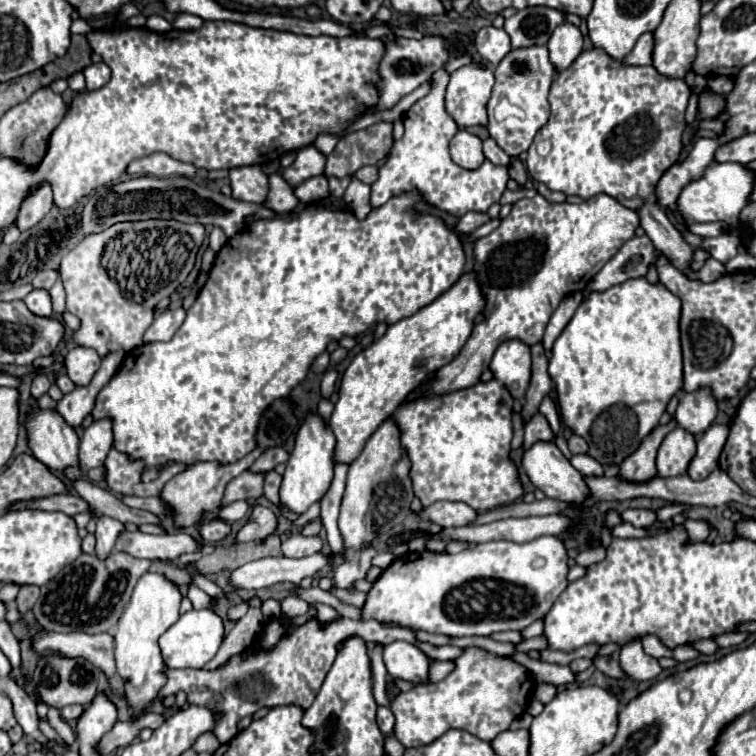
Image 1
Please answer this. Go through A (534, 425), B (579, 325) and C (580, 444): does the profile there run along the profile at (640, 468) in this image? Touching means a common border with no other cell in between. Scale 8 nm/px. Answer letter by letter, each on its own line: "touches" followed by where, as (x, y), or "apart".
A: apart
B: touches (639, 445)
C: apart

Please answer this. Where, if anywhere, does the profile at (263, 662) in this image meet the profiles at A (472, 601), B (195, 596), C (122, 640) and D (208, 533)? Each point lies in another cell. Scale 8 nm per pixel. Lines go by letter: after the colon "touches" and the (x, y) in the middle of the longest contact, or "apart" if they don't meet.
A: touches (373, 619)
B: apart
C: touches (163, 685)
D: apart

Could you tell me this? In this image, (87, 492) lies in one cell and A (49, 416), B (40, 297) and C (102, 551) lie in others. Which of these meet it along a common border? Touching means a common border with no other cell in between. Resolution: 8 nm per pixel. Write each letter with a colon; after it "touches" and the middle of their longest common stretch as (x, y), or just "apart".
A: touches (71, 466)
B: apart
C: touches (113, 518)

